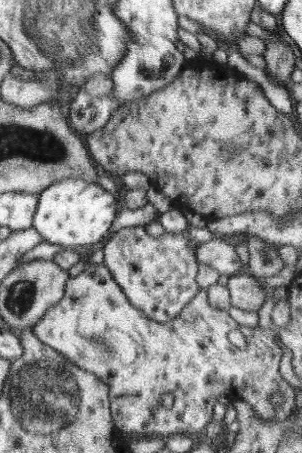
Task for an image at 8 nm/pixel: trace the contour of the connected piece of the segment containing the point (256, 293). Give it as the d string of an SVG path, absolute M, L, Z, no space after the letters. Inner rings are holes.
M243 272L230 277L227 287L230 291L232 306L240 310L256 311L265 303L267 294L252 274Z

